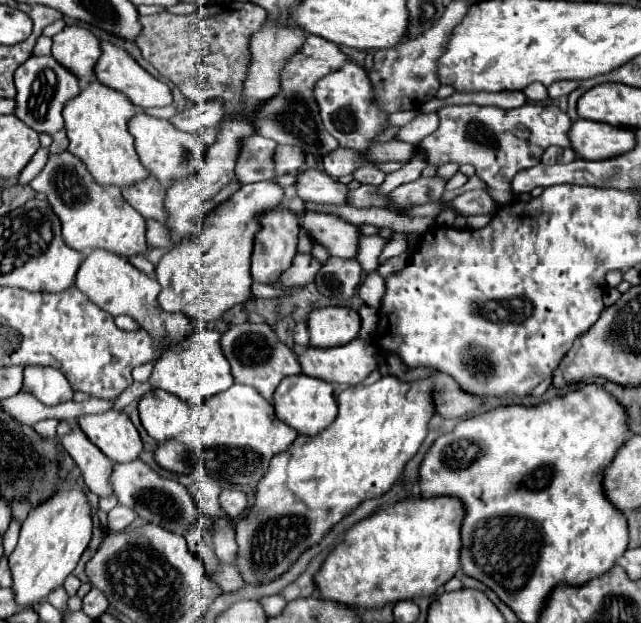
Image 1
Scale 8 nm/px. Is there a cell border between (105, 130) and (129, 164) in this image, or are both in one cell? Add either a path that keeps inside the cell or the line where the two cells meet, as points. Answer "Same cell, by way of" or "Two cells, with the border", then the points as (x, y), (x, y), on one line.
Same cell, by way of (130, 149)

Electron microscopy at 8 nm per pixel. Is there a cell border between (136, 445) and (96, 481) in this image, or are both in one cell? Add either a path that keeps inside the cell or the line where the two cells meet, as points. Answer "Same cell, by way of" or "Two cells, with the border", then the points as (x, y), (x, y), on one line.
Two cells, with the border (78, 422), (80, 430), (83, 431), (83, 433), (87, 436), (87, 439), (91, 441), (93, 445), (96, 445), (112, 462)

